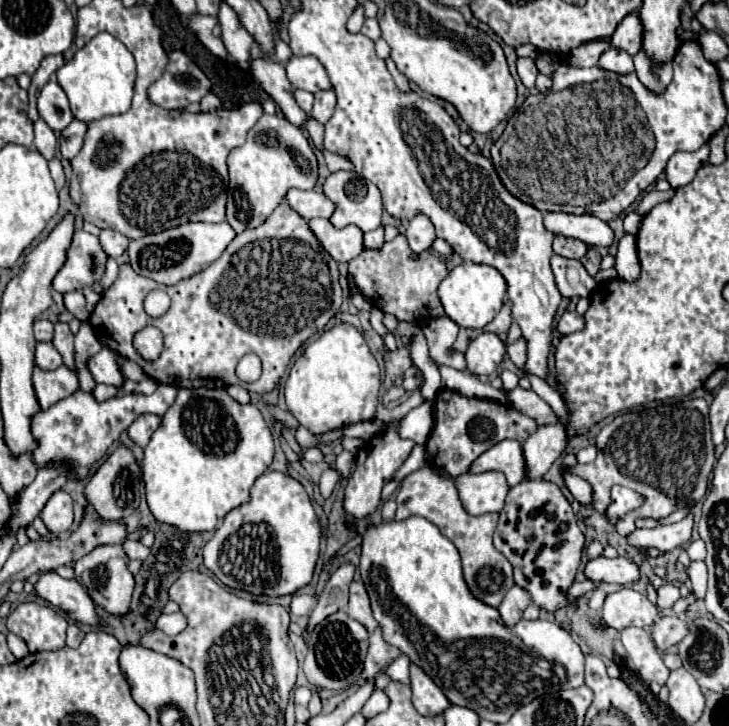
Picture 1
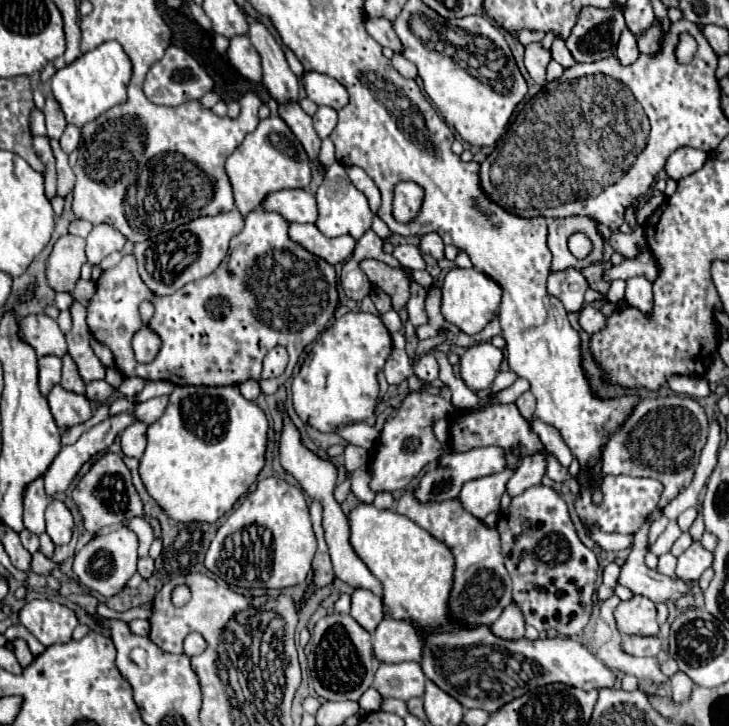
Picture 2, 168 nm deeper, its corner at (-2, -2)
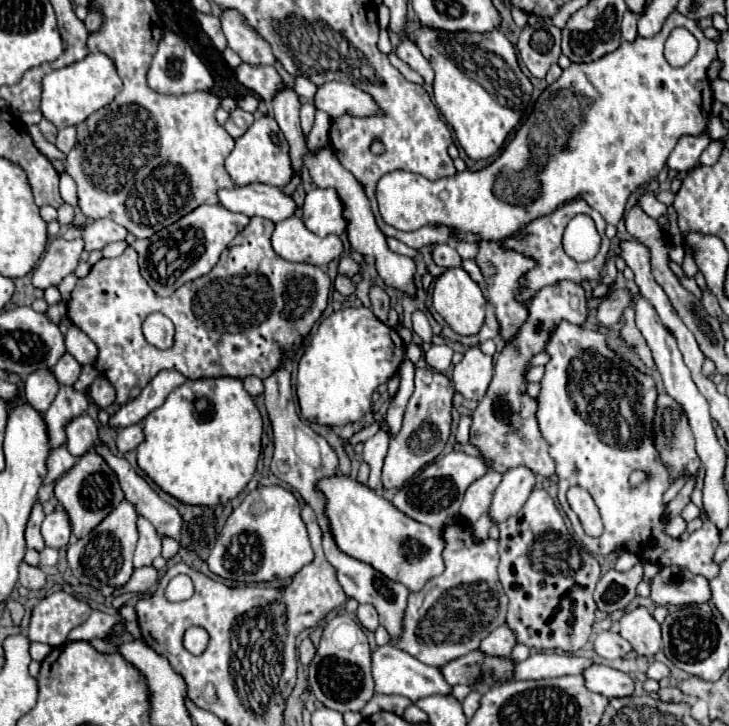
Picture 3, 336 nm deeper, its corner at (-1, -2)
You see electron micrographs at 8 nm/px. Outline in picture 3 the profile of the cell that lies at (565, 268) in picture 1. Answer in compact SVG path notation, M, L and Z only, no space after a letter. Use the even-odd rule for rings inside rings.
M560 281L552 287L540 289L532 303L528 321L522 325L516 339L506 343L500 357L494 365L494 377L488 387L488 397L484 397L472 413L472 427L470 427L470 445L474 445L484 457L492 459L492 469L498 473L506 473L512 467L526 465L536 475L550 477L554 475L554 459L548 453L548 443L540 435L536 423L536 399L526 395L524 371L526 363L534 353L540 353L550 339L554 327L566 319L574 325L582 325L588 317L586 309L586 293L580 283Z

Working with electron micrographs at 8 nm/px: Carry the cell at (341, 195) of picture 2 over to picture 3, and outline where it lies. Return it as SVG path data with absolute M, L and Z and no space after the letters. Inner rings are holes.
M312 189L306 195L304 207L304 225L324 237L324 235L344 235L348 229L348 219L344 219L344 203L340 203L340 195L332 189Z

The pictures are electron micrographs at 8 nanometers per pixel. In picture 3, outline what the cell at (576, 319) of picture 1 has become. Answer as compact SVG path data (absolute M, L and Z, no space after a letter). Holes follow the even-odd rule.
M616 289L616 291L612 291L606 299L602 299L602 303L596 307L596 319L598 319L598 323L600 325L604 325L604 327L612 327L612 325L616 325L618 321L620 321L620 317L622 317L622 309L626 307L626 305L630 305L630 295L628 295L628 291L624 291L624 289Z

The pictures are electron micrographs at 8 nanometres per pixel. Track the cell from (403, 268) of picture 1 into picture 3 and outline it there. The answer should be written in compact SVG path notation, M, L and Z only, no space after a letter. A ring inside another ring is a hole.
M342 257L342 259L340 259L340 265L338 265L338 273L340 273L340 275L354 277L354 275L362 273L362 265L356 263L352 257Z

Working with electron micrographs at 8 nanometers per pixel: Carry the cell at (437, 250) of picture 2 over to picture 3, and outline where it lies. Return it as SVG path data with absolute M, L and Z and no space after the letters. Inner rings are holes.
M434 245L432 247L432 259L436 265L440 267L460 267L460 255L456 253L456 249L452 245Z

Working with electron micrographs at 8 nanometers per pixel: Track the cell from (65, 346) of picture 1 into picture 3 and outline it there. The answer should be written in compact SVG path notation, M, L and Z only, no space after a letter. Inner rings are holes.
M72 385L58 389L56 399L52 401L50 409L44 413L44 421L48 425L48 435L50 435L52 449L66 443L64 425L70 419L82 415L86 409L88 409L88 397L86 397L84 391L76 391Z

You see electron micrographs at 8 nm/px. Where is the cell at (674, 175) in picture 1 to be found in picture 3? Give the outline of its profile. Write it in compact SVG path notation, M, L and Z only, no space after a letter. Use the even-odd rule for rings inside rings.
M708 135L682 137L668 157L668 167L674 169L674 171L680 171L680 173L698 167L700 153L708 147L708 143L710 143Z

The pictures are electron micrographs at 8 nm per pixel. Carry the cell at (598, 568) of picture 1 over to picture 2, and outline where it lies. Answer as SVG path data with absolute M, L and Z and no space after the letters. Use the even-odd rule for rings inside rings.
M661 509L653 511L647 521L641 525L641 531L635 533L633 549L627 557L627 563L621 567L621 577L619 583L629 587L633 593L645 595L653 603L663 603L663 601L677 601L679 597L687 595L693 587L691 581L683 581L679 577L667 577L661 575L645 565L645 553L649 547L649 527L651 523L661 515Z

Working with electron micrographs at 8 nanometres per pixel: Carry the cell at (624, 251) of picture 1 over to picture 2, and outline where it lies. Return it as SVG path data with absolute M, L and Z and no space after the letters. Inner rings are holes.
M631 277L627 279L627 291L625 299L631 307L639 309L643 315L651 317L653 311L653 293L651 293L651 283L641 277Z

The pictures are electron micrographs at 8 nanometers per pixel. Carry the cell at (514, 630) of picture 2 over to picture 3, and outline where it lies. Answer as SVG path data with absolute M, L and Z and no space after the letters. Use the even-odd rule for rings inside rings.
M508 625L496 627L486 639L480 643L480 651L486 655L510 655L516 645L516 635L512 635L512 629Z

